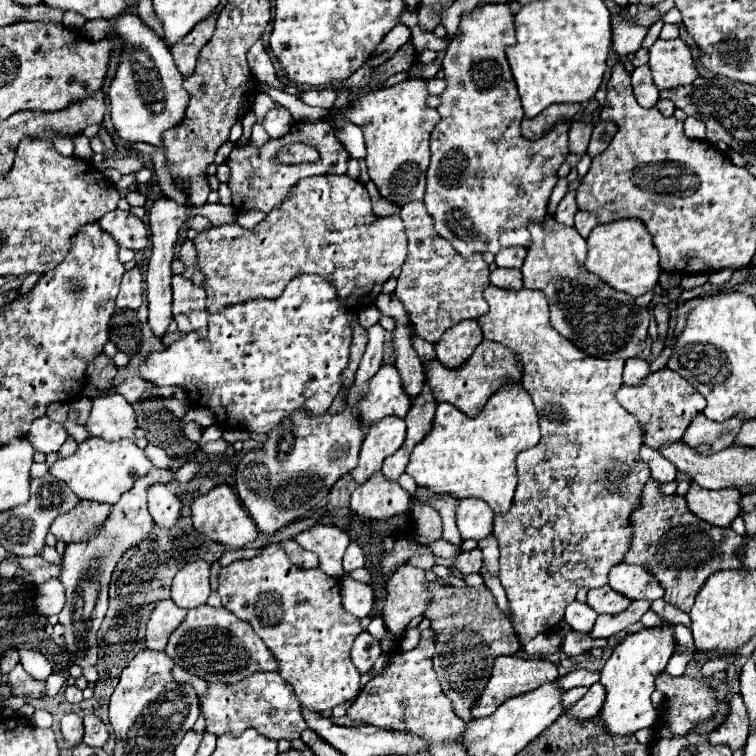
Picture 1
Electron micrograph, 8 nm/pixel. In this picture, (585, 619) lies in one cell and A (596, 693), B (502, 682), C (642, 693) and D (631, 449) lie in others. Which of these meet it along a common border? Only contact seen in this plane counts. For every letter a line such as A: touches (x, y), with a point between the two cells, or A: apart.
A: apart
B: apart
C: apart
D: touches (565, 607)

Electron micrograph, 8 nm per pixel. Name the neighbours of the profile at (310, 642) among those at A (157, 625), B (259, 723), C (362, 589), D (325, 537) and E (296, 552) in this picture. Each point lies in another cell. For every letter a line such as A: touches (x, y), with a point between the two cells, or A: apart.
A: apart
B: touches (291, 687)
C: touches (343, 606)
D: touches (328, 575)
E: touches (292, 560)

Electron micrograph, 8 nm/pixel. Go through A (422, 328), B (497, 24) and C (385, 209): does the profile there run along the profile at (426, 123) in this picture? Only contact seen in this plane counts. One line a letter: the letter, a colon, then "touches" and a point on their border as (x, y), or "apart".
A: touches (410, 201)
B: touches (430, 152)
C: touches (384, 197)

